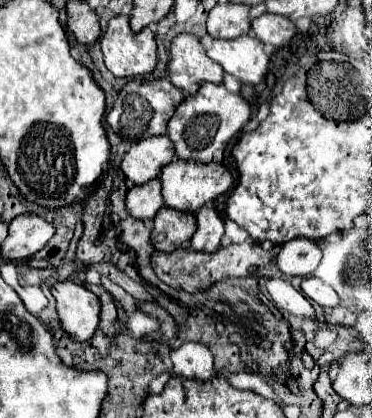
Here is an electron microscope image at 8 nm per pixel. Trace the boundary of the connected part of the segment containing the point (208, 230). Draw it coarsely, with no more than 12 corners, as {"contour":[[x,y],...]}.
{"contour":[[214,206],[196,214],[198,230],[190,246],[216,252],[224,236],[224,222]]}

